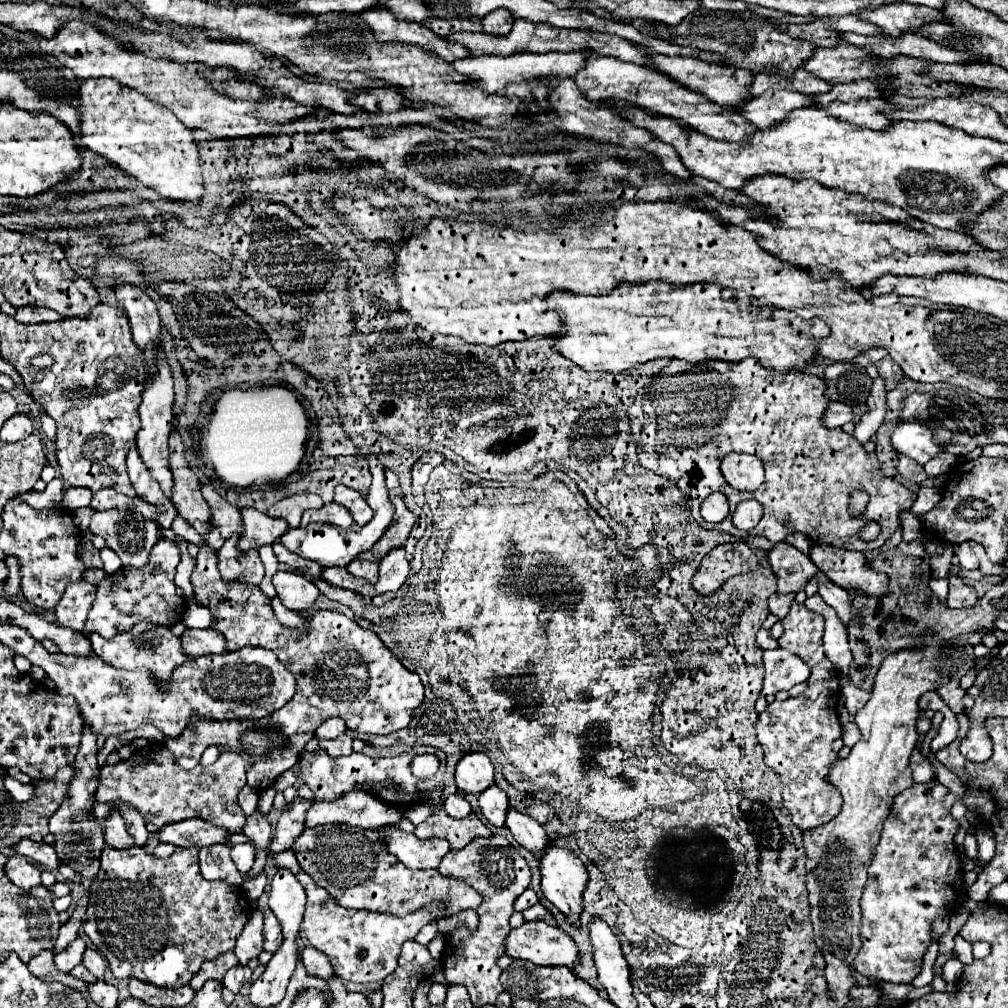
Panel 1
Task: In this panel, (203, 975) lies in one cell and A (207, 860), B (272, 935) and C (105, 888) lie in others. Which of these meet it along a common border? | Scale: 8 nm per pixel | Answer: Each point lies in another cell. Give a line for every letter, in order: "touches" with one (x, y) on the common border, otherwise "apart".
A: apart
B: apart
C: touches (208, 961)

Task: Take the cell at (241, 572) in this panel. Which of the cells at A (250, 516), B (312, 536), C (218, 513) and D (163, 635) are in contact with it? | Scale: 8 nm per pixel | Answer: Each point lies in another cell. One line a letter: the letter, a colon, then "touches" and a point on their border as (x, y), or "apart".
A: touches (241, 547)
B: apart
C: touches (231, 535)
D: apart

